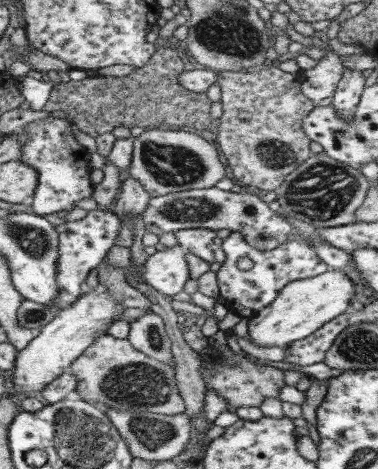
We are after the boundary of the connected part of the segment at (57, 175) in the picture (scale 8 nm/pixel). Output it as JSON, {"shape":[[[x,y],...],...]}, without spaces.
{"shape":[[[49,116],[23,126],[23,144],[20,160],[33,167],[38,174],[38,187],[33,195],[32,209],[34,214],[54,218],[59,211],[76,209],[75,203],[92,197],[94,186],[90,181],[91,154],[76,140],[71,133],[71,117],[59,118]]]}

